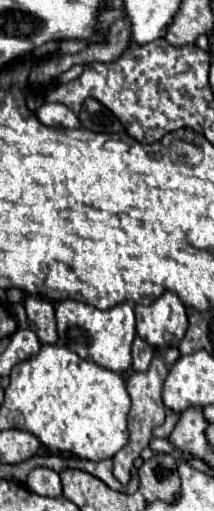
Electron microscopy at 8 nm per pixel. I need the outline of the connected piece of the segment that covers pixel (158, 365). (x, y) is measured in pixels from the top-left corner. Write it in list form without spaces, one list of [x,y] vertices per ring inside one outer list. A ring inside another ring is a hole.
[[[156,350],[150,366],[146,372],[134,372],[126,386],[128,386],[128,394],[132,398],[132,408],[130,408],[130,414],[128,414],[128,430],[130,430],[130,442],[112,458],[114,460],[114,476],[120,480],[120,484],[128,484],[130,482],[130,470],[132,470],[132,464],[134,460],[140,456],[140,452],[148,446],[150,438],[152,438],[152,430],[156,426],[160,426],[166,418],[166,406],[162,402],[162,384],[164,384],[164,378],[168,376],[168,368],[164,364],[164,358],[162,358],[162,352]]]

